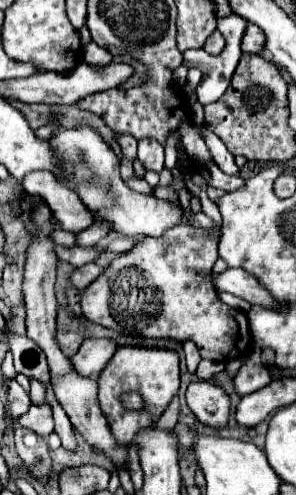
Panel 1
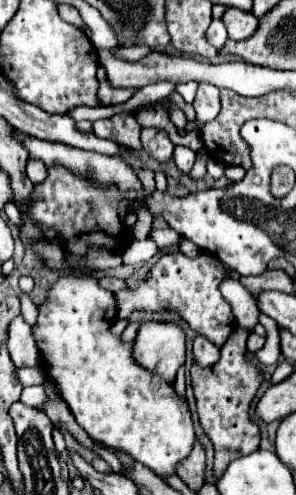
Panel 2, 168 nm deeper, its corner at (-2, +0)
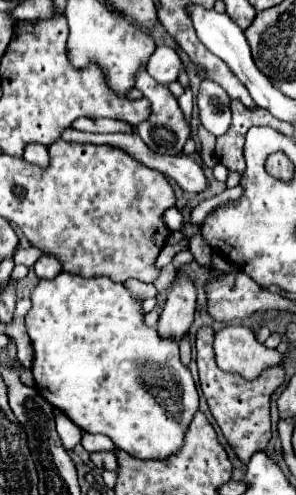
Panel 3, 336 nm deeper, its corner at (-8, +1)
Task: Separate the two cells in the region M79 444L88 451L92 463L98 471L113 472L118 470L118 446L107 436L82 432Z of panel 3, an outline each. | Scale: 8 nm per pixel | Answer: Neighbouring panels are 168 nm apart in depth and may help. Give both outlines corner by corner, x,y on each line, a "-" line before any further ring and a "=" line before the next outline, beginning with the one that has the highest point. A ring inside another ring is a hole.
82,432
79,444
84,447
84,450
86,449
86,451
88,451
87,453
107,451
117,455
118,452
118,446
113,444
112,440
102,434
=
99,451
95,453
89,453
92,463
95,465
98,471
113,472
118,470
117,455
112,452

